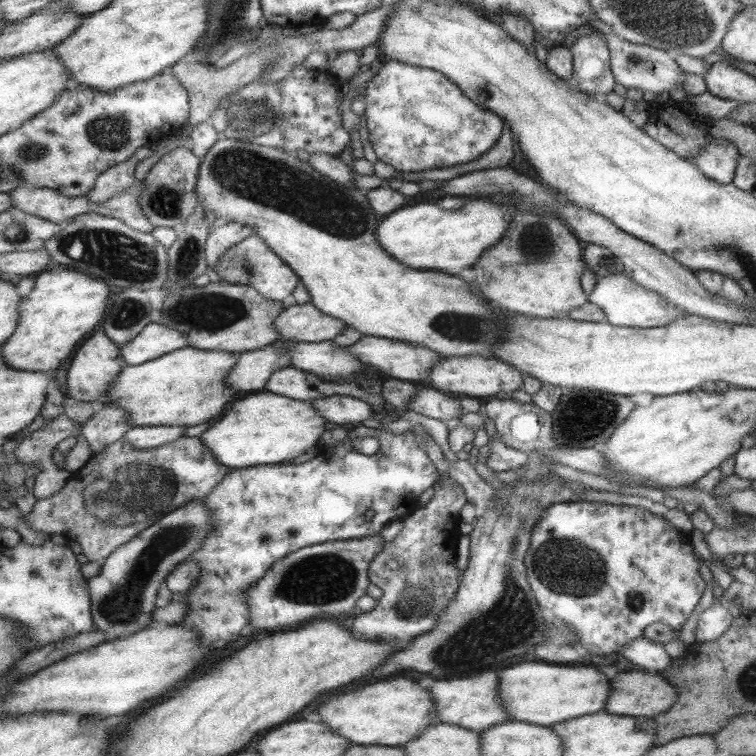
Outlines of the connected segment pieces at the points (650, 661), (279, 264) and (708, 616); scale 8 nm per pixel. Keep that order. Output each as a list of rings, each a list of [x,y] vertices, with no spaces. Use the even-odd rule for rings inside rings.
[[[643,636],[630,641],[618,654],[646,670],[664,670],[670,666],[670,660],[672,660],[662,643]]]
[[[258,234],[250,236],[222,255],[218,275],[224,283],[254,286],[260,293],[265,294],[266,298],[276,302],[291,302],[295,290],[303,281],[297,270]]]
[[[718,599],[699,616],[696,637],[701,640],[716,640],[720,638],[733,621],[728,607]]]

